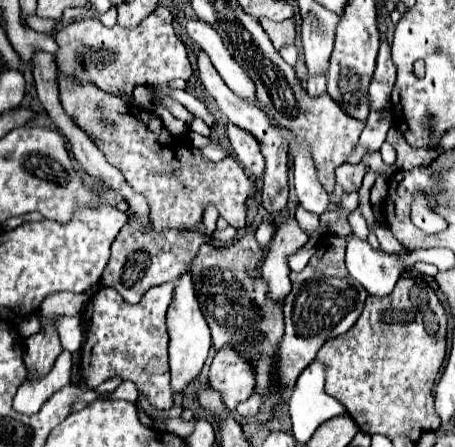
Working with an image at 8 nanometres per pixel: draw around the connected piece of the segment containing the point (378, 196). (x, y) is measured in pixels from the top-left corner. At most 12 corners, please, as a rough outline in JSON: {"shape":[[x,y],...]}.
{"shape":[[379,177],[370,191],[371,205],[383,203],[387,177]]}

